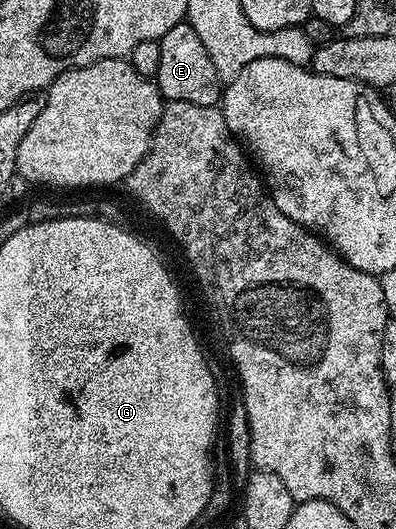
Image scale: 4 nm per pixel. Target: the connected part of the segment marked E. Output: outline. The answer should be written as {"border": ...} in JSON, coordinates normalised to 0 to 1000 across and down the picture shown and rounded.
{"border":[[[475,40],[452,42],[419,68],[402,72],[409,108],[399,119],[399,136],[389,149],[394,164],[424,193],[467,193],[470,197],[510,197],[543,200],[561,185],[561,157],[540,129],[540,113],[530,113],[510,76],[500,76],[500,60]]]}

